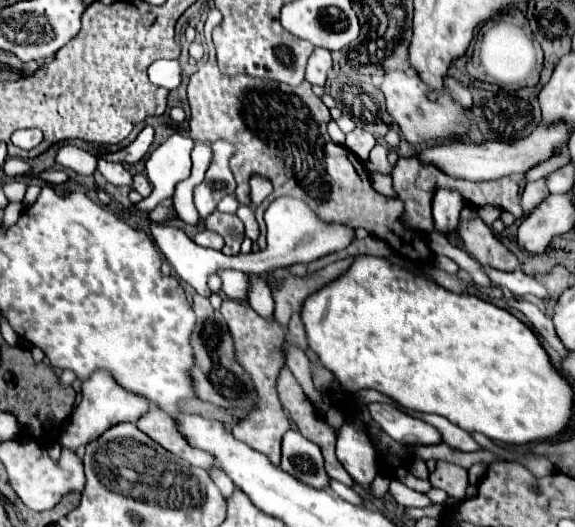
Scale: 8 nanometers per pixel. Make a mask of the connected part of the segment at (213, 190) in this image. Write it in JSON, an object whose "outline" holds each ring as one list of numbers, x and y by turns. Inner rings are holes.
{"outline":[[217,140,211,144,211,150,211,166,205,174,205,180,195,188,195,206,203,218,217,208,225,194,235,192,235,178,229,170,229,158,235,154,235,148,225,140]]}

